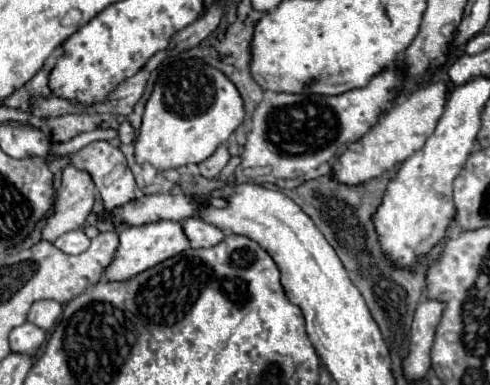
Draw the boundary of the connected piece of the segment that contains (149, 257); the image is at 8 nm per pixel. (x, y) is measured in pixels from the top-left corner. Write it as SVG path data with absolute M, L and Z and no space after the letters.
M157 221L157 223L149 223L149 225L141 225L141 227L127 227L119 235L119 247L117 247L111 263L105 267L103 279L111 281L111 283L129 281L135 275L147 271L149 267L155 267L157 263L185 251L187 247L189 247L189 241L183 233L181 223L177 223L177 221Z

